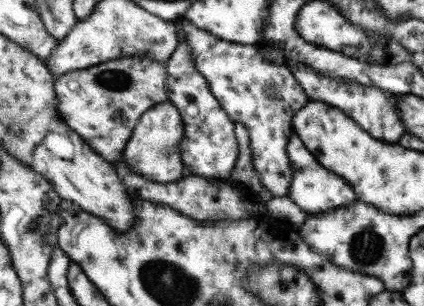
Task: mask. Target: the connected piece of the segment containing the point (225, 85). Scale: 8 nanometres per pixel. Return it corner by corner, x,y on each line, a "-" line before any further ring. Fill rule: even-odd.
183,18
180,19
180,23
183,26
185,43
189,46
194,68
206,79
207,87
212,96
220,103
228,118
233,123
239,122
247,130
250,142
249,149
251,150
251,165
262,186
272,197
286,195
291,181
291,166
288,162
285,146
289,135
293,132
291,120
294,113
308,101
299,82
292,76
290,69
282,65
276,66
264,60
263,56
256,50
255,45
226,42
205,30
200,30

